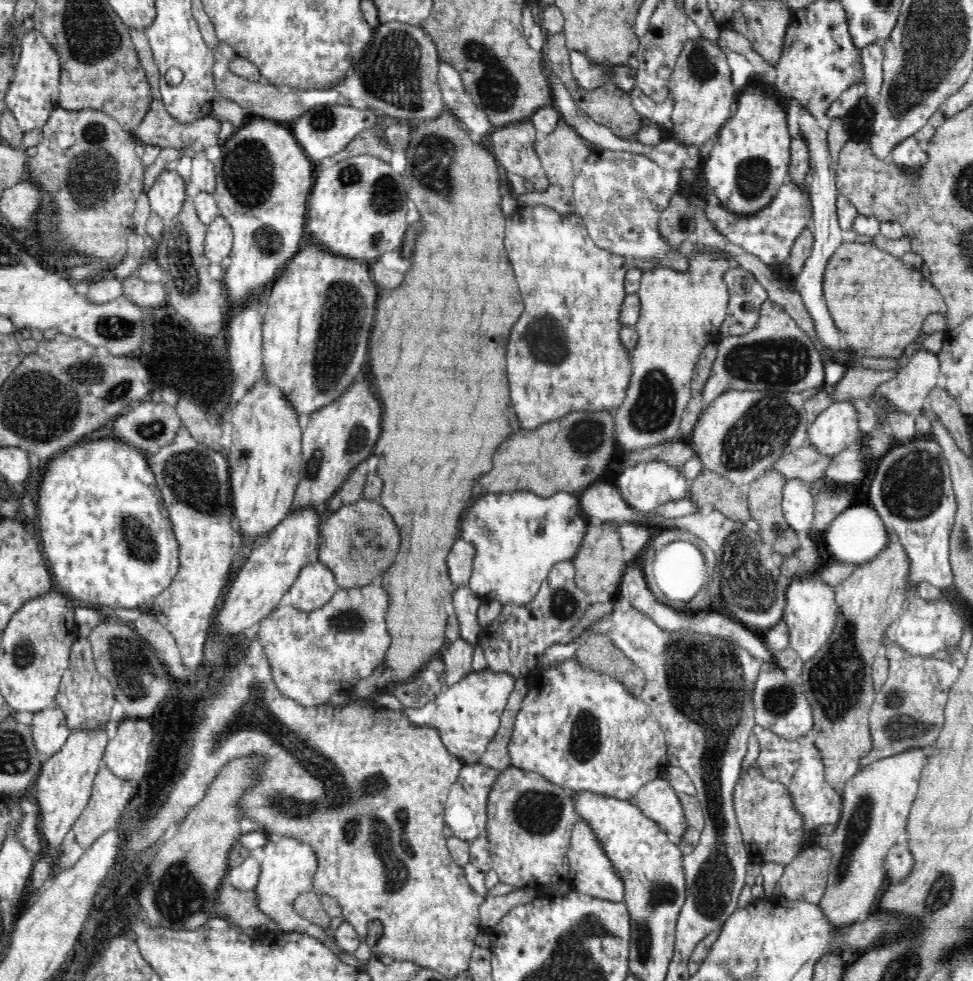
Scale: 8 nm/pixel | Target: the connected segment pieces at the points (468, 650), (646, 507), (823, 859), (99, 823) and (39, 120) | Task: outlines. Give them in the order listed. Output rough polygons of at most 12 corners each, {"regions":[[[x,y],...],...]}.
{"regions":[[[458,640],[445,645],[443,687],[457,684],[472,671],[475,644]],[[660,460],[627,466],[614,484],[628,506],[653,512],[688,498],[680,467]],[[802,848],[784,867],[781,896],[818,905],[830,851]],[[102,764],[71,830],[86,850],[116,827],[135,784]],[[24,34],[5,106],[26,133],[57,107],[61,65]]]}

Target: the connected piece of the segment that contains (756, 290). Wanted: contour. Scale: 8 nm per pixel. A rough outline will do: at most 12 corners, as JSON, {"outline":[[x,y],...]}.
{"outline":[[736,266],[724,272],[729,302],[717,338],[750,332],[767,290]]}

